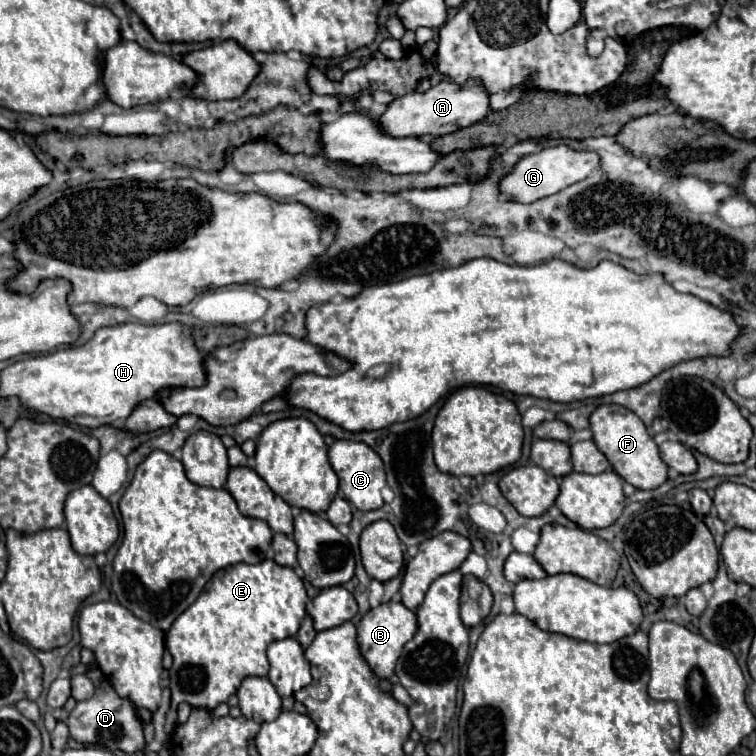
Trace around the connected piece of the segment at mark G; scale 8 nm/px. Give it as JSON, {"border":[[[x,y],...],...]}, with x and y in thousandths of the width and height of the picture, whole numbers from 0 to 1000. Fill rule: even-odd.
{"border":[[[734,193],[734,196],[718,196],[716,201],[705,206],[692,206],[681,220],[679,228],[665,233],[660,238],[660,254],[676,262],[679,267],[708,267],[713,262],[729,259],[782,230],[792,220],[792,206],[787,201],[763,201],[755,198],[753,193]]]}

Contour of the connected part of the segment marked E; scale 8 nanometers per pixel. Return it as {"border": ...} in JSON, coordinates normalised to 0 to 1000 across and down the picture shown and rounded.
{"border":[[[351,741],[345,746],[308,746],[295,754],[287,754],[263,791],[229,823],[218,839],[221,860],[229,868],[226,892],[226,934],[231,937],[239,929],[247,929],[255,937],[282,939],[287,931],[300,929],[306,918],[313,915],[316,905],[327,894],[353,894],[353,854],[364,847],[390,841],[401,817],[403,817],[406,783],[398,765],[385,754]]]}

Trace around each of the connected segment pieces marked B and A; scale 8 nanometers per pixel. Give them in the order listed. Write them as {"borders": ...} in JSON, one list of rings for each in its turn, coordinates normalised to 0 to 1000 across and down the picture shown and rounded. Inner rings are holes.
{"borders":[[[[520,794],[501,799],[499,804],[491,804],[472,828],[478,865],[488,876],[491,886],[504,897],[515,897],[520,892],[522,876],[530,868],[533,854],[546,844],[549,836],[552,836],[552,812],[538,807],[538,802],[533,802],[530,796],[520,796]]],[[[620,103],[612,114],[599,108],[581,108],[570,114],[565,122],[544,122],[536,127],[522,130],[512,138],[512,146],[499,156],[504,172],[515,180],[533,183],[533,180],[586,180],[597,177],[607,169],[623,167],[639,159],[647,151],[647,127],[634,106]]]]}

